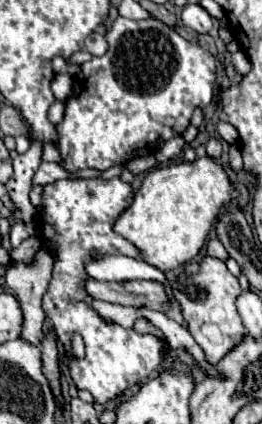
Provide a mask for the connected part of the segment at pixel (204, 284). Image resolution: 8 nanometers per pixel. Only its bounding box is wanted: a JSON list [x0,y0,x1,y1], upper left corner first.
[171,258,245,364]

